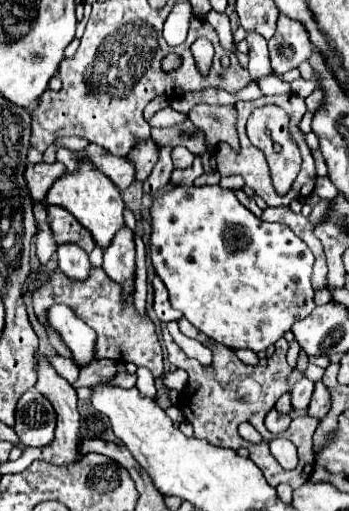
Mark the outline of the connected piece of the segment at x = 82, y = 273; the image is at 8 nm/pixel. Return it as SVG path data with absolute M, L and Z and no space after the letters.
M63 244L63 248L57 248L57 256L59 256L59 268L65 276L77 282L89 278L91 262L87 252L75 248L75 244Z

